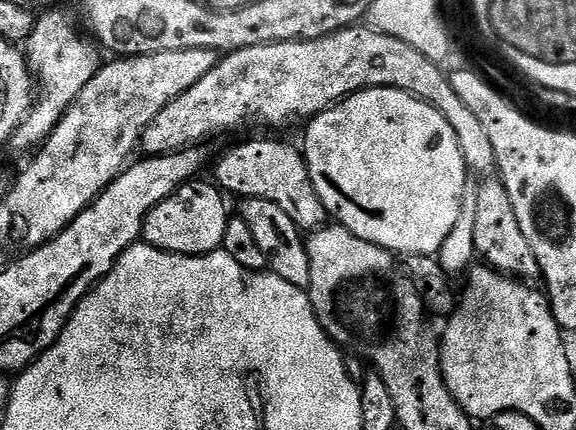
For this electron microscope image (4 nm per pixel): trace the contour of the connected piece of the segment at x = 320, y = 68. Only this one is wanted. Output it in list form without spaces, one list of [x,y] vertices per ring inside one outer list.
[[[348,26],[339,32],[322,36],[316,40],[294,40],[281,44],[262,44],[249,46],[245,50],[226,53],[216,63],[215,68],[197,82],[197,86],[189,86],[153,122],[143,131],[141,148],[148,156],[164,156],[170,152],[180,152],[182,148],[202,145],[203,140],[210,136],[219,136],[222,132],[235,132],[238,128],[247,128],[250,124],[264,124],[267,128],[287,128],[298,120],[310,121],[312,116],[326,112],[328,108],[341,100],[346,100],[355,92],[365,88],[396,88],[431,104],[453,126],[453,134],[457,134],[457,142],[461,146],[461,154],[465,158],[468,169],[472,173],[491,174],[496,171],[493,142],[489,142],[489,134],[485,126],[481,126],[477,114],[461,102],[457,90],[453,90],[451,77],[440,65],[431,61],[420,50],[414,49],[401,38],[376,31],[374,27]]]

